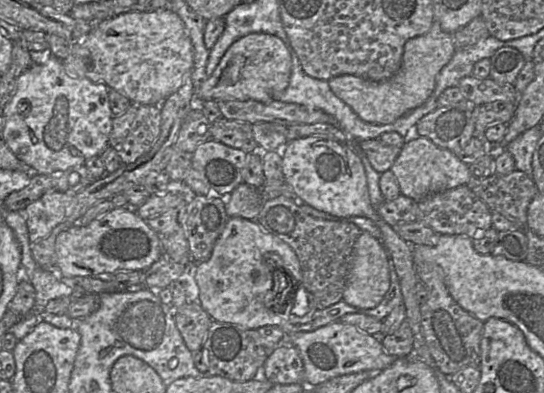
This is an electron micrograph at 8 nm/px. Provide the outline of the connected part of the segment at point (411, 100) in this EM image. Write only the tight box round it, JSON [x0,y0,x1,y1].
[327,21,454,124]

